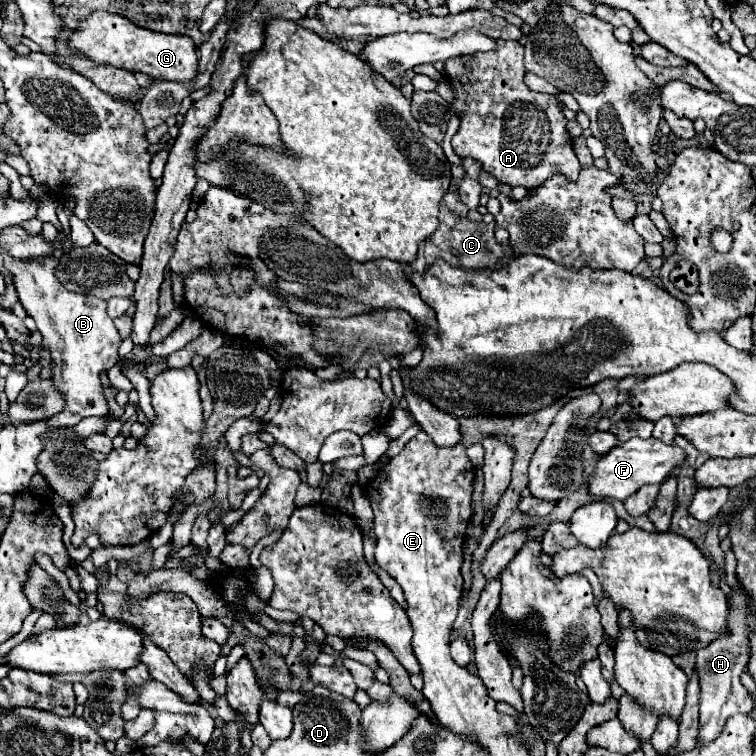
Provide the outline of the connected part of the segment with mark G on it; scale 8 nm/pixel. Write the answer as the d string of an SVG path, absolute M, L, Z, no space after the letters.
M92 12L80 22L68 40L70 48L84 52L96 62L106 62L116 68L126 68L130 72L144 72L156 80L176 80L188 82L198 74L198 46L190 36L168 36L164 32L152 32L138 28L122 14Z

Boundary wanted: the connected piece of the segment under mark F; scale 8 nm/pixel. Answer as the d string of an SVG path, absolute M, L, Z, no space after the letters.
M630 438L624 444L618 444L616 448L612 448L606 456L600 458L596 472L590 476L590 494L598 496L598 498L616 498L616 500L626 500L628 496L632 496L638 488L642 488L644 484L660 484L672 470L676 470L684 460L686 460L686 452L676 444L664 444L662 440L656 438Z

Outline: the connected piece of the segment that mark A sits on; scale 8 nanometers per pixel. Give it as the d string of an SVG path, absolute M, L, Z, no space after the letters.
M496 40L492 52L476 52L476 56L456 56L456 60L446 60L444 74L454 92L454 102L448 106L460 118L460 128L452 136L452 148L458 156L478 160L488 174L510 186L538 188L554 174L562 174L568 180L578 178L580 162L572 150L572 138L566 130L566 118L560 112L556 96L532 92L524 84L524 46L520 42Z

